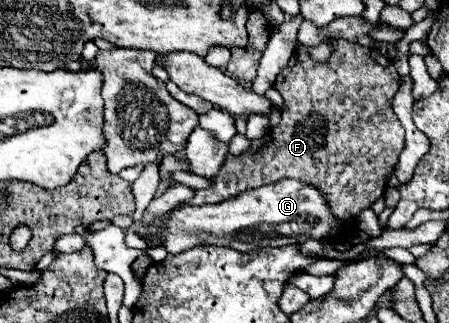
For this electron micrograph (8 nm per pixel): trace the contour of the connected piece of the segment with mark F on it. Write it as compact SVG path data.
M335 40L335 52L331 60L323 64L313 62L307 50L309 46L299 44L293 58L289 60L289 66L281 72L281 76L277 76L275 88L285 100L279 126L269 130L261 140L253 140L243 156L229 154L221 174L213 178L213 186L207 190L197 190L195 198L189 200L191 204L217 204L263 184L295 178L317 188L337 220L355 222L363 210L371 208L371 204L383 196L387 174L393 172L399 154L405 148L405 130L391 108L391 98L395 96L401 82L393 60L347 40Z

